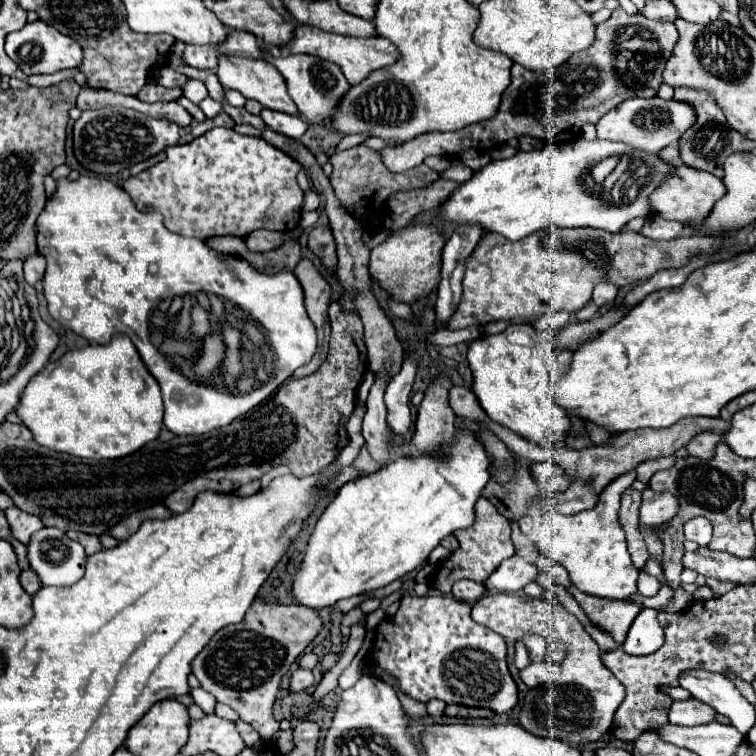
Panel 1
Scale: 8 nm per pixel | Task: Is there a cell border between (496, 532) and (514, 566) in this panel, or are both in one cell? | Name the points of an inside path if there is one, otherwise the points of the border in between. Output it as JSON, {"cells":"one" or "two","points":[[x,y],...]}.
{"cells":"two","points":[[484,584],[503,561],[506,561],[515,554]]}

